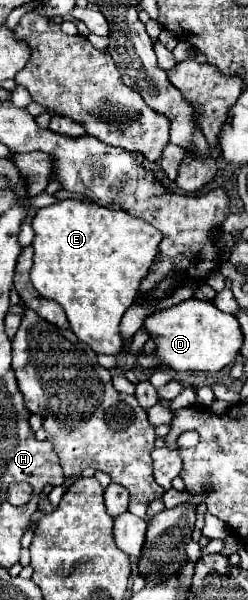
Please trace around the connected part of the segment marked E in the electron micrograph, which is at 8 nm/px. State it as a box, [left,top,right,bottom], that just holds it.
[31,200,163,356]

